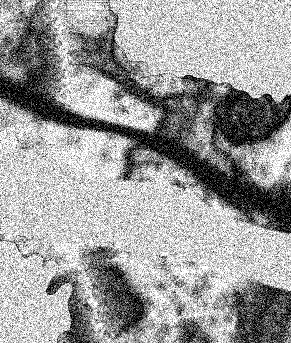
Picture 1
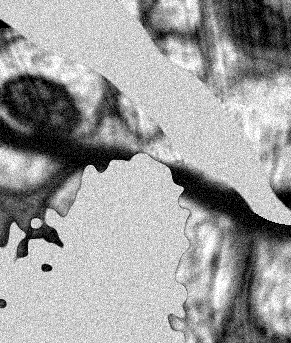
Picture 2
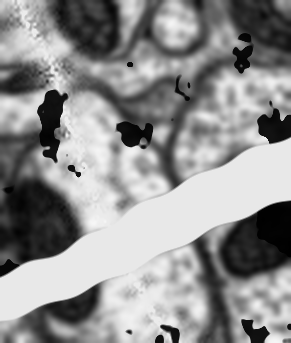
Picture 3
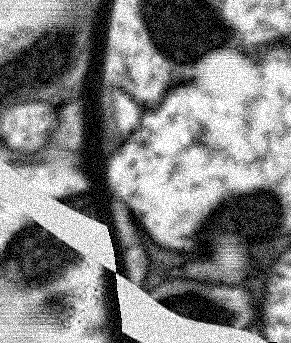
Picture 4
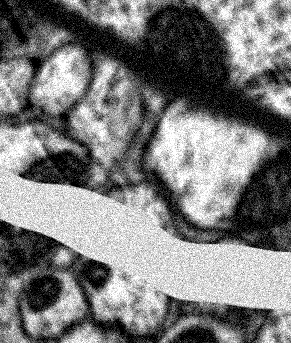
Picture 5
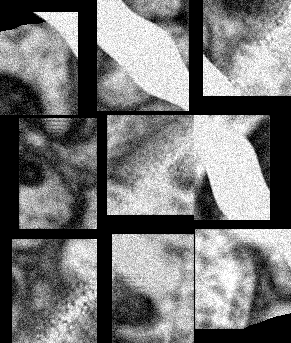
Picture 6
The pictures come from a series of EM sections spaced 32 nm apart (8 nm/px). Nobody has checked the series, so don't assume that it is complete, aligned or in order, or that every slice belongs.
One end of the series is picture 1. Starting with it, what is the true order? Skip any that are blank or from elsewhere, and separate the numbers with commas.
1, 5, 6, 4, 2, 3

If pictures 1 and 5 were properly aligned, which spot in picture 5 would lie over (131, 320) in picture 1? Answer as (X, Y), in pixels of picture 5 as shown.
(157, 18)

